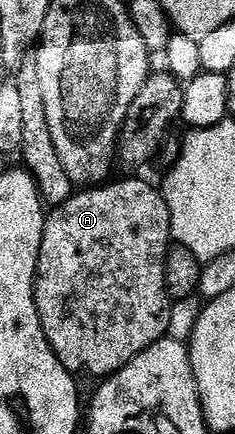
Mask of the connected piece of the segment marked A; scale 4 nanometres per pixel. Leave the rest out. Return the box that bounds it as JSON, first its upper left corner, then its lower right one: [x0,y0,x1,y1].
[34,179,172,381]

